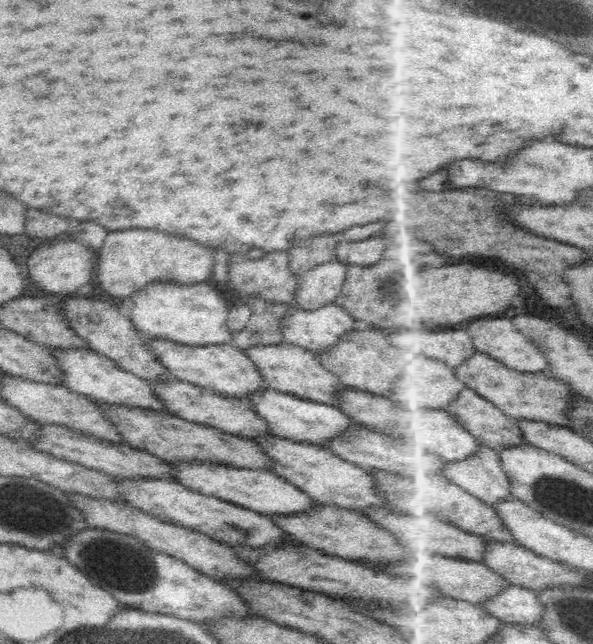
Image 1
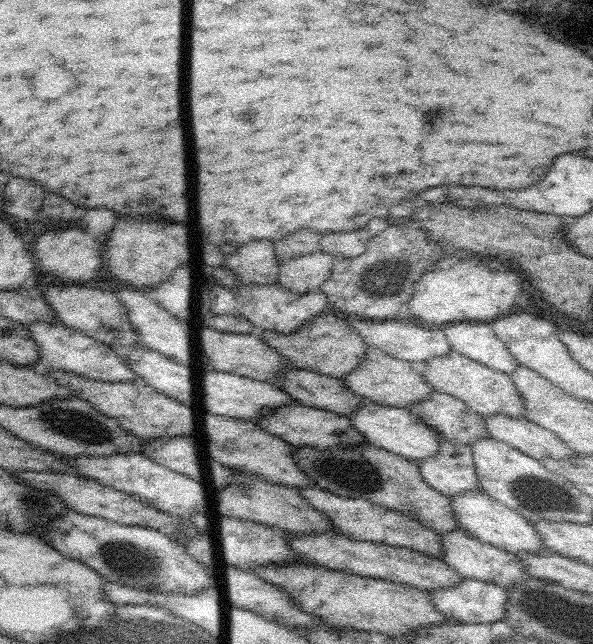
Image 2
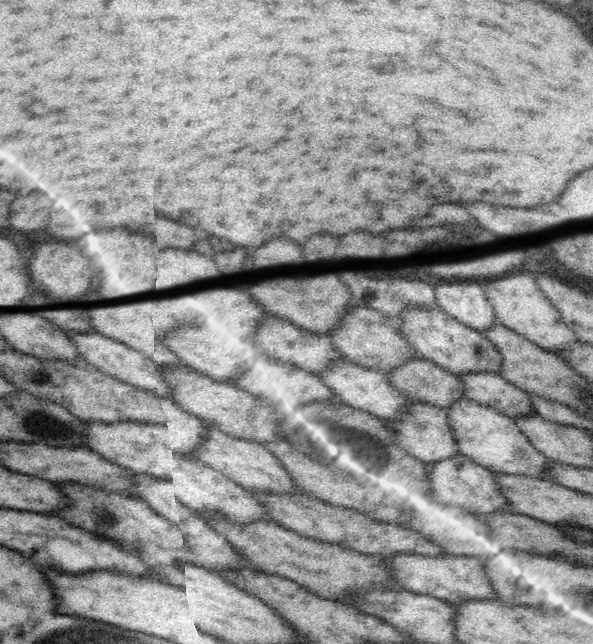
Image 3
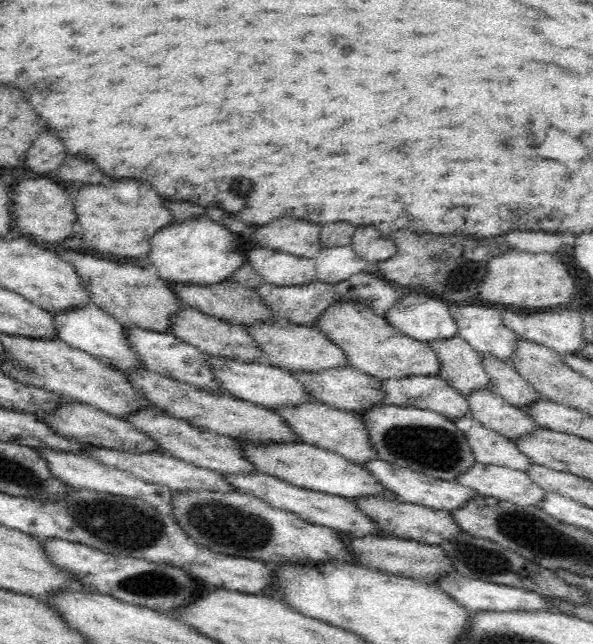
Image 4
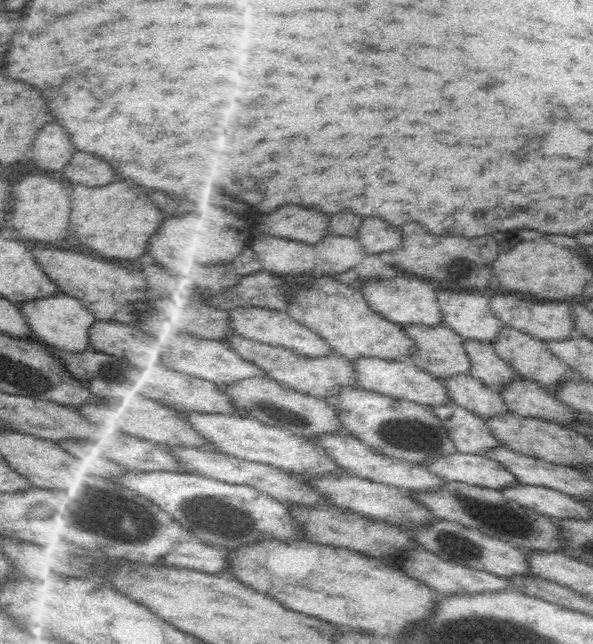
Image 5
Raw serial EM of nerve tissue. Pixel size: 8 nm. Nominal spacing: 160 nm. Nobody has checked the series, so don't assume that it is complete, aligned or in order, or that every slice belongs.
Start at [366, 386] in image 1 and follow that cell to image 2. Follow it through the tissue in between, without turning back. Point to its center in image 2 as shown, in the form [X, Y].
[326, 346]

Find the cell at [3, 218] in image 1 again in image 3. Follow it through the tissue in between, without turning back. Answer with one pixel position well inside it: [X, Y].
[30, 214]

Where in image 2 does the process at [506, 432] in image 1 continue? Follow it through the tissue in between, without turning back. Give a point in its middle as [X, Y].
[454, 422]

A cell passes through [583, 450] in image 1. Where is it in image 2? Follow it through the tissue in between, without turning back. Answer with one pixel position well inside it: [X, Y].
[534, 441]

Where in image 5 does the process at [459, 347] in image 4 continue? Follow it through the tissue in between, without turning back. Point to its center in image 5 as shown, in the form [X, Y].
[438, 350]

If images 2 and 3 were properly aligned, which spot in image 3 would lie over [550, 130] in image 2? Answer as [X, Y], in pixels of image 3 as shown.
[554, 133]

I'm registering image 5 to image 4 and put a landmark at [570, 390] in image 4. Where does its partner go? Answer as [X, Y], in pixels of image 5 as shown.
[572, 383]

